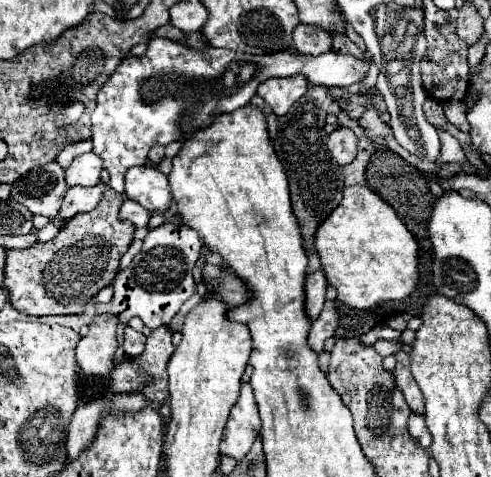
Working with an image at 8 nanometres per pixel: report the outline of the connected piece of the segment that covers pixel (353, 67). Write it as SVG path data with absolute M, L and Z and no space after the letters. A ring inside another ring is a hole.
M152 39L142 57L122 59L114 75L102 85L102 91L98 91L96 109L92 111L94 153L110 171L110 187L124 193L126 171L136 165L146 165L150 147L182 139L178 127L182 111L190 109L194 113L194 125L202 127L210 123L214 113L226 113L246 105L262 81L272 77L292 77L296 73L320 87L350 87L368 75L368 63L336 51L318 57L302 55L294 49L278 51L274 55L250 55L214 47L186 49L170 39ZM148 81L150 91L144 89ZM212 93L218 99L208 103L208 95Z

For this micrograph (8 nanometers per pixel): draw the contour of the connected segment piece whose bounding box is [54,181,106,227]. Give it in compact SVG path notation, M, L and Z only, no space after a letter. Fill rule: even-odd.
M100 181L96 187L70 187L68 193L64 195L60 213L54 219L54 223L60 227L62 223L72 219L74 215L92 211L100 203L104 191L106 191L106 183L104 181Z

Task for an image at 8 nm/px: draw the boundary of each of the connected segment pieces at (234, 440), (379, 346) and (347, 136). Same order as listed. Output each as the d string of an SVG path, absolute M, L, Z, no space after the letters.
M242 383L240 397L230 411L230 417L224 429L220 453L240 461L250 451L258 433L260 433L260 417L258 417L254 391L248 383Z
M381 339L374 345L374 348L379 355L385 358L389 355L397 353L398 351L401 351L402 345L403 344L400 341L392 342L385 339Z
M338 127L328 135L328 149L332 153L332 157L340 163L352 163L352 159L356 157L356 135L352 133L352 129L348 127Z

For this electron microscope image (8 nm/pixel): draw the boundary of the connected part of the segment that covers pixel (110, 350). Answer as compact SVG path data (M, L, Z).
M96 315L90 333L78 341L76 361L82 375L108 377L116 351L116 319L112 315Z

